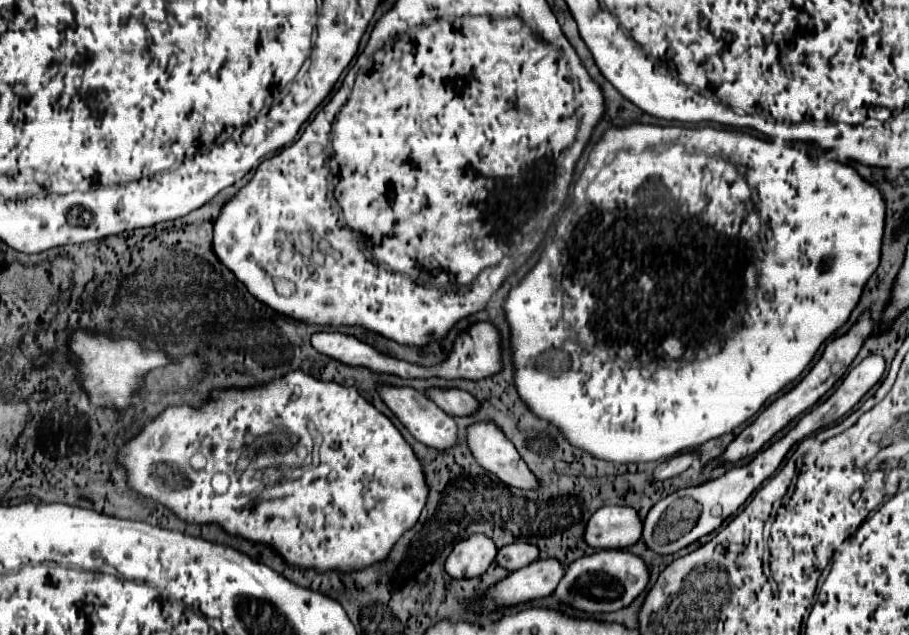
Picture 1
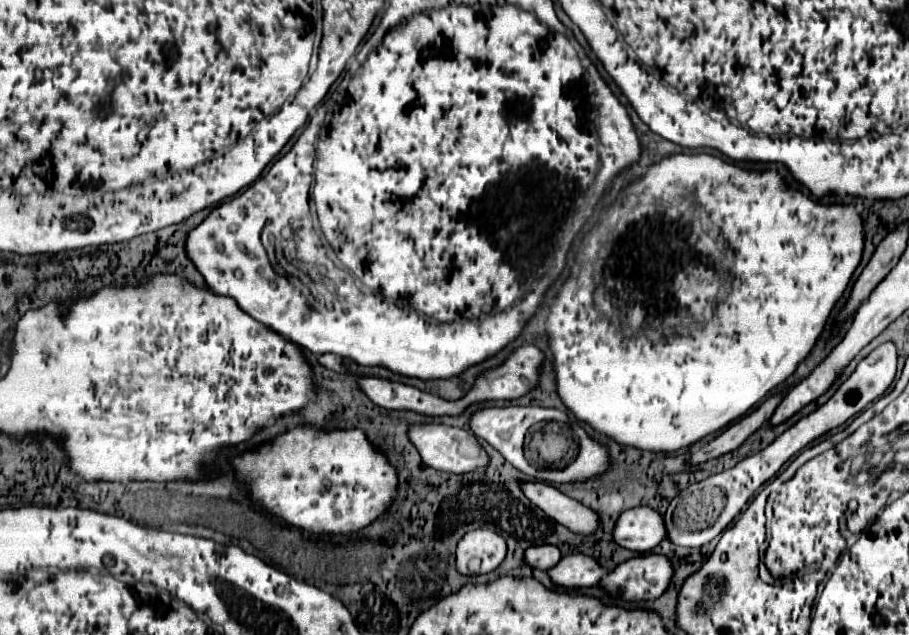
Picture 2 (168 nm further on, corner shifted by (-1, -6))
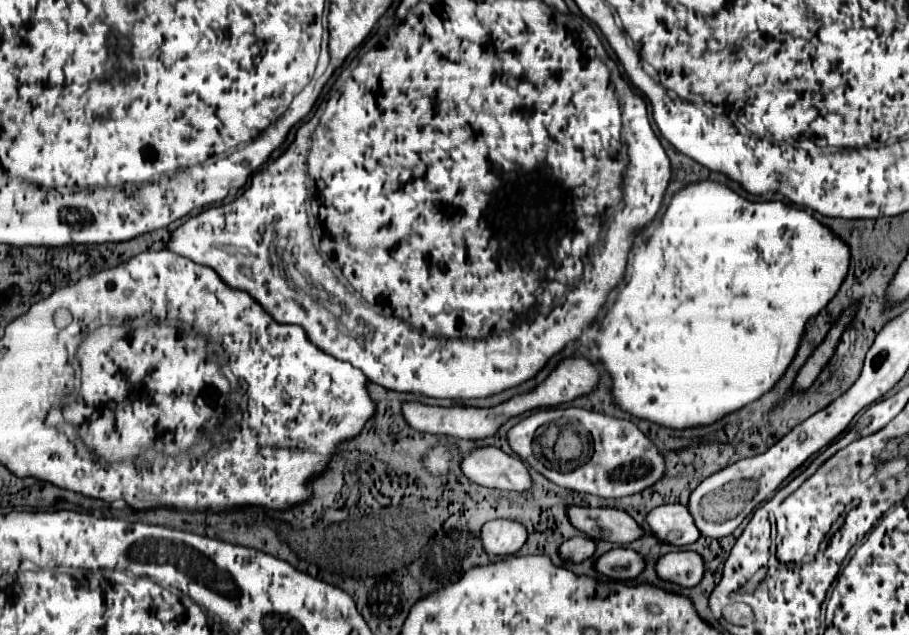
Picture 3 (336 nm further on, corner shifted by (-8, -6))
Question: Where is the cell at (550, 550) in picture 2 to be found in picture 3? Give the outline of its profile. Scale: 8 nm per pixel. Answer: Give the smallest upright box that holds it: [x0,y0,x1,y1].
[557,537,595,563]

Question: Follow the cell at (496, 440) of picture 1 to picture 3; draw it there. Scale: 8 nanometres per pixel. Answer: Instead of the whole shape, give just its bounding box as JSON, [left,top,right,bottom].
[565,505,641,545]

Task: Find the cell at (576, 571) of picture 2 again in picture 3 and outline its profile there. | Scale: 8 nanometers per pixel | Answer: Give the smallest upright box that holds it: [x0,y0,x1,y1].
[593,549,643,581]

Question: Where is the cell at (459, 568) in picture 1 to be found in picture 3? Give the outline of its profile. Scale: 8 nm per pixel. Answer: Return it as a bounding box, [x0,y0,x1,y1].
[481,519,527,557]

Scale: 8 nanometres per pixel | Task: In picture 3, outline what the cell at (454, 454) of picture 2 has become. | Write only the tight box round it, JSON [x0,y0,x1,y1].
[461,447,531,491]

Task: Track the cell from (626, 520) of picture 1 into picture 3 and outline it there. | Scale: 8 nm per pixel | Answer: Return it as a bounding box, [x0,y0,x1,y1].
[647,505,699,545]

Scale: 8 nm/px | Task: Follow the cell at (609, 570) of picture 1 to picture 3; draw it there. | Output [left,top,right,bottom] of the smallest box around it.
[655,551,703,587]

